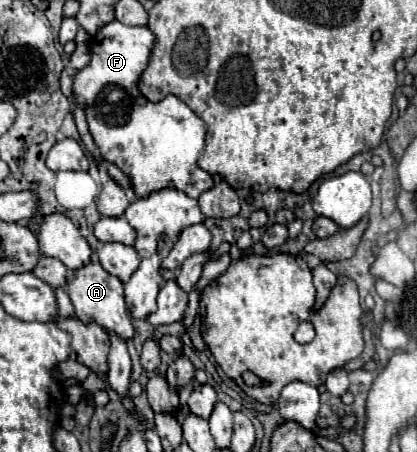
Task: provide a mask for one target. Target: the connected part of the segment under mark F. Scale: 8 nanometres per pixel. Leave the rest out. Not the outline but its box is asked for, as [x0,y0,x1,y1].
[74,20,214,198]

